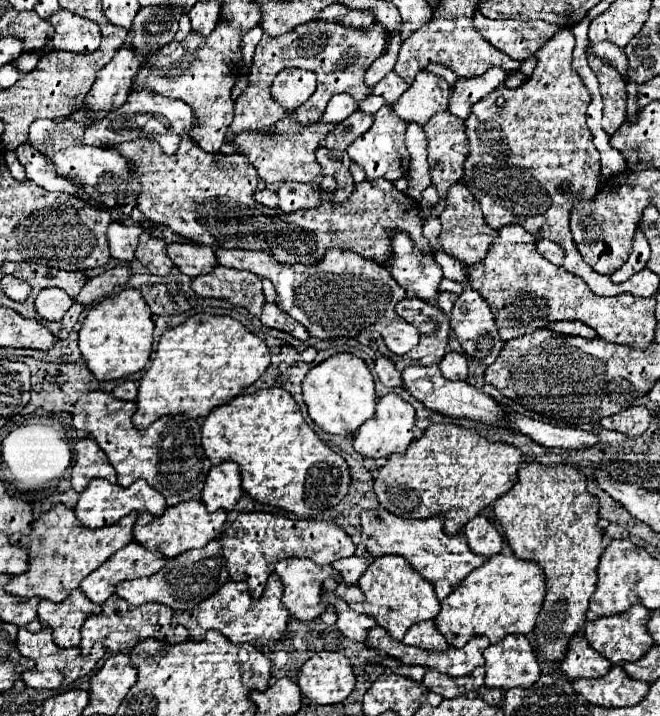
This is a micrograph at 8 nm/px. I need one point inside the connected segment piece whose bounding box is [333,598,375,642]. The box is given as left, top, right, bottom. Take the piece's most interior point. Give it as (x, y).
(349, 623)

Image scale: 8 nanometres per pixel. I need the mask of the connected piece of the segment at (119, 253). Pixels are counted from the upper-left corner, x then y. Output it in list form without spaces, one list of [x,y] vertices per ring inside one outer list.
[[[111,222],[107,230],[107,240],[109,240],[109,250],[111,256],[121,260],[121,262],[131,262],[135,258],[135,248],[137,248],[137,238],[145,230],[139,226],[123,226],[119,222]]]

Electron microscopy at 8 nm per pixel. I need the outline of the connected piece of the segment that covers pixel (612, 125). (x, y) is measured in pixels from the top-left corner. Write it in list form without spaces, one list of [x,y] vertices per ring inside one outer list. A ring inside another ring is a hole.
[[[587,56],[591,70],[599,78],[599,90],[603,96],[603,120],[601,126],[603,130],[611,136],[625,120],[625,80],[621,74],[605,64],[597,56]]]

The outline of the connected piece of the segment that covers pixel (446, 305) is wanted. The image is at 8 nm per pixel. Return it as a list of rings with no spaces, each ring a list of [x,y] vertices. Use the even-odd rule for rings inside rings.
[[[441,292],[439,296],[437,296],[437,306],[445,312],[445,314],[449,314],[451,310],[453,310],[453,304],[455,304],[455,300],[457,300],[459,296],[457,294],[451,294],[451,292]]]

